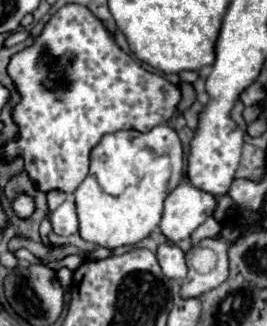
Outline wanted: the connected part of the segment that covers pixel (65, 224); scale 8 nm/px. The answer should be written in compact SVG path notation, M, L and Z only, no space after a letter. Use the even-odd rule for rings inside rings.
M68 197L68 199L50 217L52 229L58 235L78 233L78 217L76 217L76 209L74 209L74 201L72 201L72 197Z

